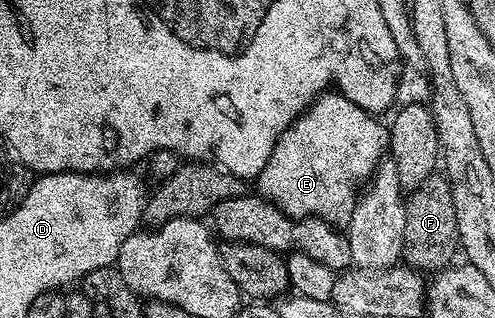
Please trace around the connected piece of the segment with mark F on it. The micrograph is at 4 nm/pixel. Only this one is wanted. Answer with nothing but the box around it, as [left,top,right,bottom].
[402,174,460,272]

